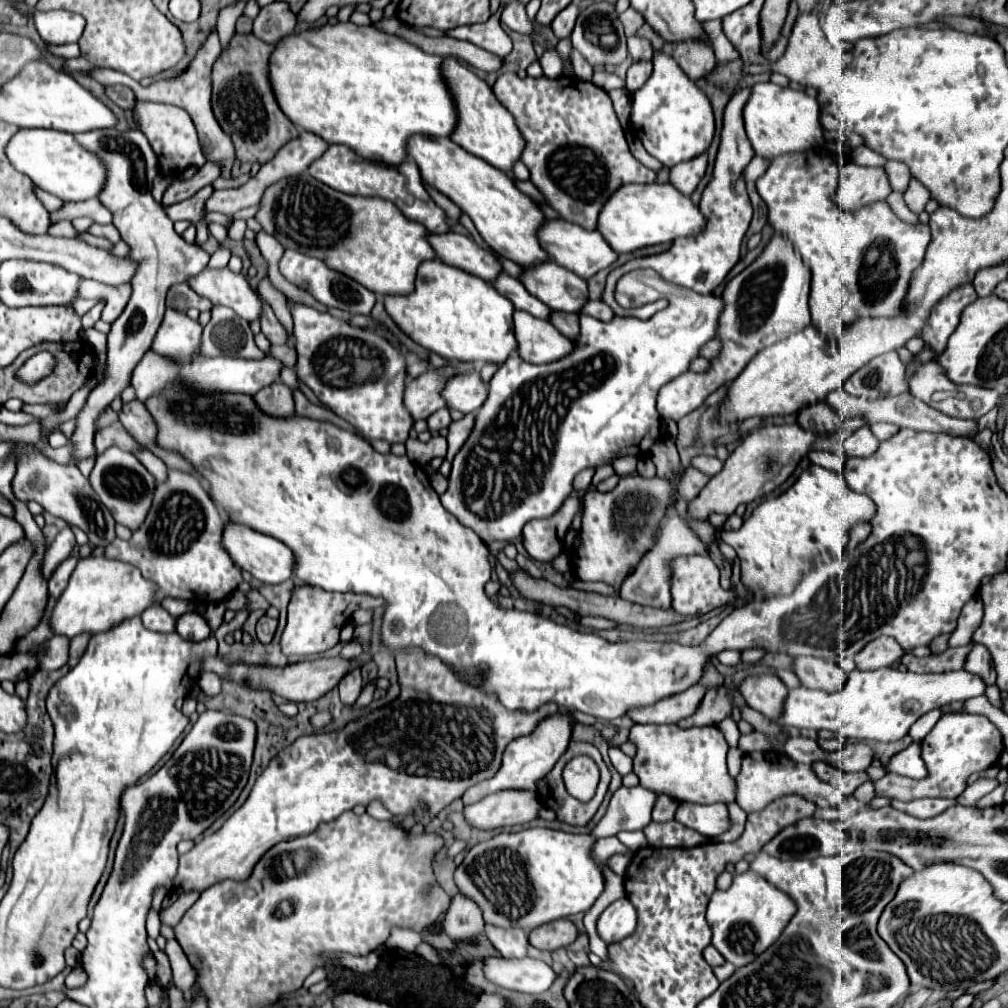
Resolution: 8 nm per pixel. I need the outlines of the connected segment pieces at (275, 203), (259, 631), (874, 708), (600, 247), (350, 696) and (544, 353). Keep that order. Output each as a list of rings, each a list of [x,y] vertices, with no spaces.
[[[307,172],[267,186],[255,220],[261,224],[261,230],[271,234],[283,248],[319,258],[331,270],[383,296],[413,292],[417,266],[423,260],[435,258],[425,238],[429,234],[427,228],[401,216],[395,204],[383,198],[337,192]]]
[[[267,615],[262,616],[256,624],[256,636],[263,644],[268,644],[273,639],[278,626],[278,620]]]
[[[879,668],[871,672],[853,670],[851,674],[847,674],[847,682],[837,694],[809,690],[805,686],[789,690],[789,696],[785,700],[785,712],[779,724],[831,730],[833,734],[851,740],[895,742],[901,740],[909,732],[911,724],[929,710],[943,708],[945,704],[957,700],[969,700],[981,694],[985,694],[983,680],[965,670],[943,674],[913,674],[899,672],[895,668]]]
[[[545,220],[543,226],[537,230],[537,238],[541,248],[555,260],[555,264],[575,272],[581,278],[591,278],[595,272],[607,268],[611,262],[617,260],[617,252],[609,248],[609,244],[601,238],[597,230],[583,230],[577,224],[571,224],[567,220]]]
[[[353,668],[349,674],[343,676],[343,680],[339,682],[339,692],[341,692],[341,700],[345,704],[353,704],[359,694],[363,690],[363,680],[361,680],[361,670]]]
[[[515,310],[513,328],[517,340],[517,354],[525,362],[549,364],[561,360],[573,350],[573,342],[567,336],[563,336],[551,322],[529,316],[529,312]]]

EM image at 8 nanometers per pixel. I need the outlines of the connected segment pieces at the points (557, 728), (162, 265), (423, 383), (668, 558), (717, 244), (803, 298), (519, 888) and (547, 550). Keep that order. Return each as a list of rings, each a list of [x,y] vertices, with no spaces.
[[[557,712],[553,716],[547,716],[545,720],[541,720],[537,724],[537,728],[527,734],[527,736],[521,736],[517,740],[513,740],[505,754],[503,754],[503,764],[501,764],[501,770],[489,778],[489,780],[483,780],[479,784],[475,784],[473,788],[469,788],[465,794],[463,794],[463,802],[479,802],[481,798],[485,798],[487,794],[493,794],[497,790],[531,790],[535,792],[537,790],[537,780],[541,780],[541,776],[545,776],[553,764],[559,760],[561,752],[565,752],[569,740],[571,740],[571,730],[573,730],[573,716],[571,712]]]
[[[99,128],[81,134],[73,134],[75,140],[89,152],[93,152],[105,164],[105,184],[99,192],[99,202],[111,210],[113,226],[119,230],[121,240],[129,246],[129,258],[137,264],[137,276],[131,278],[133,294],[123,310],[123,314],[113,322],[107,342],[107,378],[89,394],[85,406],[77,416],[77,432],[69,438],[75,444],[77,454],[75,460],[85,456],[95,456],[93,434],[95,420],[99,414],[113,402],[117,394],[121,394],[129,386],[131,370],[141,360],[143,352],[151,348],[155,332],[163,320],[165,312],[165,294],[173,284],[183,284],[189,278],[197,276],[205,270],[209,262],[209,254],[195,246],[187,244],[175,230],[169,216],[163,212],[161,204],[157,204],[151,196],[153,178],[159,174],[157,156],[149,146],[147,138],[137,130],[117,130],[117,128]]]
[[[469,362],[445,364],[443,368],[433,368],[429,372],[425,372],[423,376],[411,380],[407,384],[405,398],[403,398],[407,410],[413,414],[415,420],[429,418],[433,412],[447,406],[441,392],[445,388],[449,376],[453,378],[457,374],[467,374],[471,370],[475,370],[475,364],[469,364]]]
[[[671,514],[667,518],[665,526],[663,526],[663,532],[659,536],[657,546],[649,554],[645,554],[645,560],[641,560],[641,564],[635,568],[635,572],[625,578],[619,596],[627,602],[633,602],[633,604],[671,610],[671,572],[669,572],[669,564],[679,556],[693,556],[693,554],[709,556],[709,548],[693,532],[695,530],[691,528],[691,524],[685,518],[681,518],[679,514]]]
[[[739,88],[739,92],[735,92],[729,100],[729,104],[725,106],[725,114],[723,114],[723,130],[721,130],[721,142],[719,142],[719,152],[715,158],[715,166],[713,166],[713,180],[705,186],[701,200],[699,200],[699,212],[707,218],[705,228],[695,234],[695,236],[685,236],[679,238],[671,244],[669,250],[661,252],[661,254],[653,254],[653,256],[641,256],[641,258],[633,258],[623,266],[617,266],[609,272],[601,300],[611,306],[611,310],[615,312],[615,316],[635,316],[641,320],[651,318],[655,312],[663,310],[667,306],[667,300],[655,300],[653,304],[645,304],[641,308],[621,308],[615,298],[613,298],[613,290],[615,290],[615,282],[637,268],[653,268],[657,274],[661,274],[663,280],[673,282],[677,286],[689,288],[697,294],[711,294],[729,274],[729,270],[737,264],[739,260],[739,250],[741,250],[741,240],[749,228],[751,222],[751,202],[747,196],[747,188],[745,188],[745,180],[743,180],[743,170],[745,166],[751,162],[751,158],[755,156],[753,146],[745,134],[743,128],[743,106],[747,104],[751,94],[751,88]]]
[[[775,232],[763,252],[723,288],[721,298],[725,306],[717,320],[717,340],[721,340],[721,352],[711,360],[709,370],[687,370],[659,390],[657,412],[661,418],[681,420],[689,412],[697,410],[711,392],[727,382],[733,382],[759,350],[809,326],[809,286],[811,270],[795,252],[793,244],[783,234]]]
[[[529,828],[511,834],[501,832],[491,840],[475,844],[467,852],[465,860],[455,872],[455,882],[461,894],[471,896],[471,900],[479,904],[485,922],[503,928],[519,926],[529,932],[545,922],[567,918],[577,912],[587,912],[599,898],[605,888],[605,878],[601,868],[591,860],[589,852],[593,842],[595,840],[589,834],[567,834],[551,828]]]
[[[569,496],[561,508],[549,518],[537,518],[525,524],[523,544],[531,558],[551,562],[563,548],[563,538],[579,510],[579,498]]]

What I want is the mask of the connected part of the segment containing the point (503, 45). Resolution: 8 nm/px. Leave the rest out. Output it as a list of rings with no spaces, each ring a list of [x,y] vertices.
[[[501,4],[498,12],[491,15],[491,18],[483,24],[475,24],[475,26],[460,26],[455,30],[449,30],[447,34],[451,38],[457,38],[457,40],[467,40],[491,54],[497,54],[497,56],[507,56],[511,52],[511,38],[503,32],[501,28],[501,12],[503,11],[504,4]]]

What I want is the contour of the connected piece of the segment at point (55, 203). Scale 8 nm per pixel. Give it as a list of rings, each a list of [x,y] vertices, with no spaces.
[[[37,188],[35,194],[37,194],[37,198],[43,202],[43,206],[45,206],[49,212],[53,212],[53,210],[57,210],[57,208],[63,206],[63,202],[61,202],[57,196],[53,196],[53,194],[49,194],[49,192],[41,190],[41,188]]]

